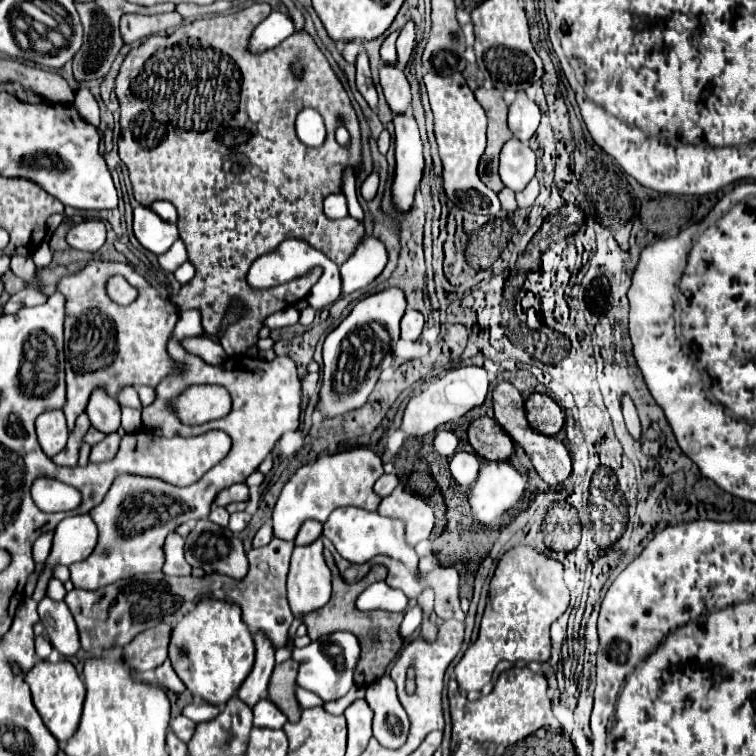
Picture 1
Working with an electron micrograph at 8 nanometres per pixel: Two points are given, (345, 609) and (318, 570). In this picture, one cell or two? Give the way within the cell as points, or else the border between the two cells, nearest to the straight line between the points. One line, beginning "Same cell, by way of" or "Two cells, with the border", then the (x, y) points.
Two cells, with the border (304, 621), (308, 615), (311, 615), (311, 612), (319, 611), (331, 599), (332, 572), (325, 560), (324, 550)

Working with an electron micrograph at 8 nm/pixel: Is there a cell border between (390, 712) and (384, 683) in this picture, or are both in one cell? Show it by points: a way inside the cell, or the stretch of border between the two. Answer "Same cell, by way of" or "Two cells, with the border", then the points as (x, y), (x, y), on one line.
Same cell, by way of (384, 698)

